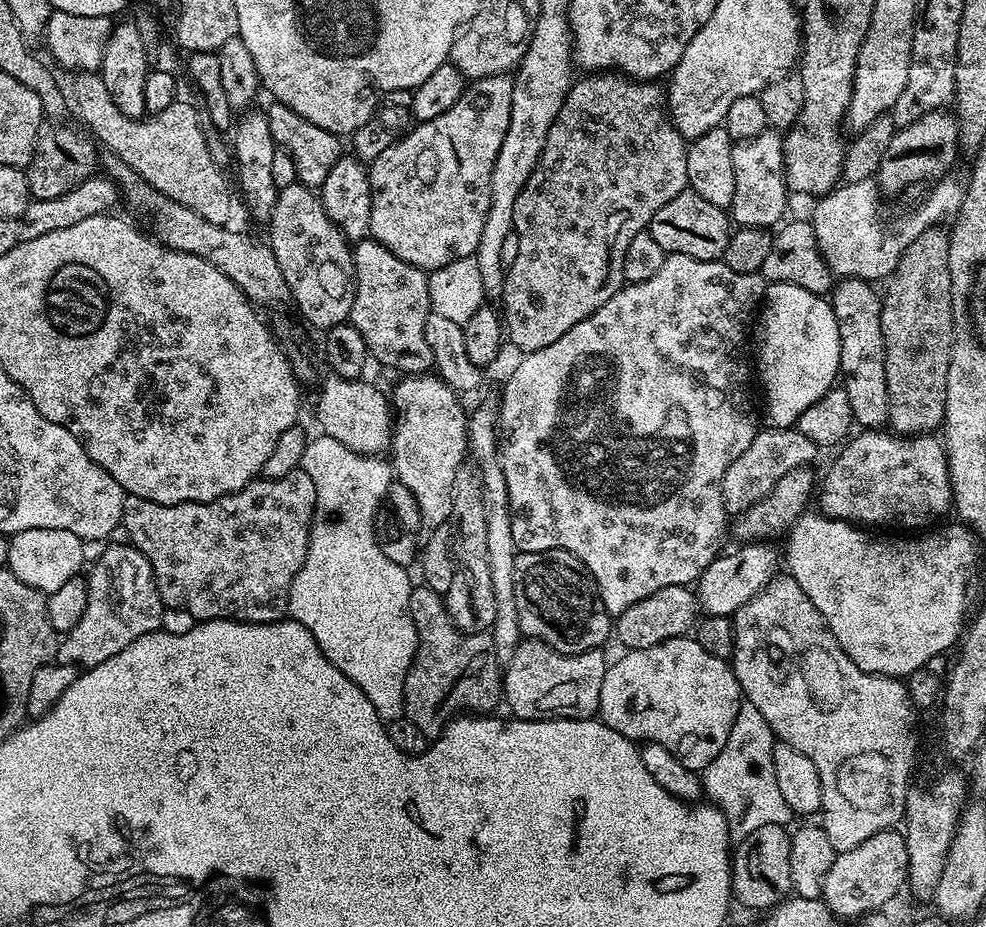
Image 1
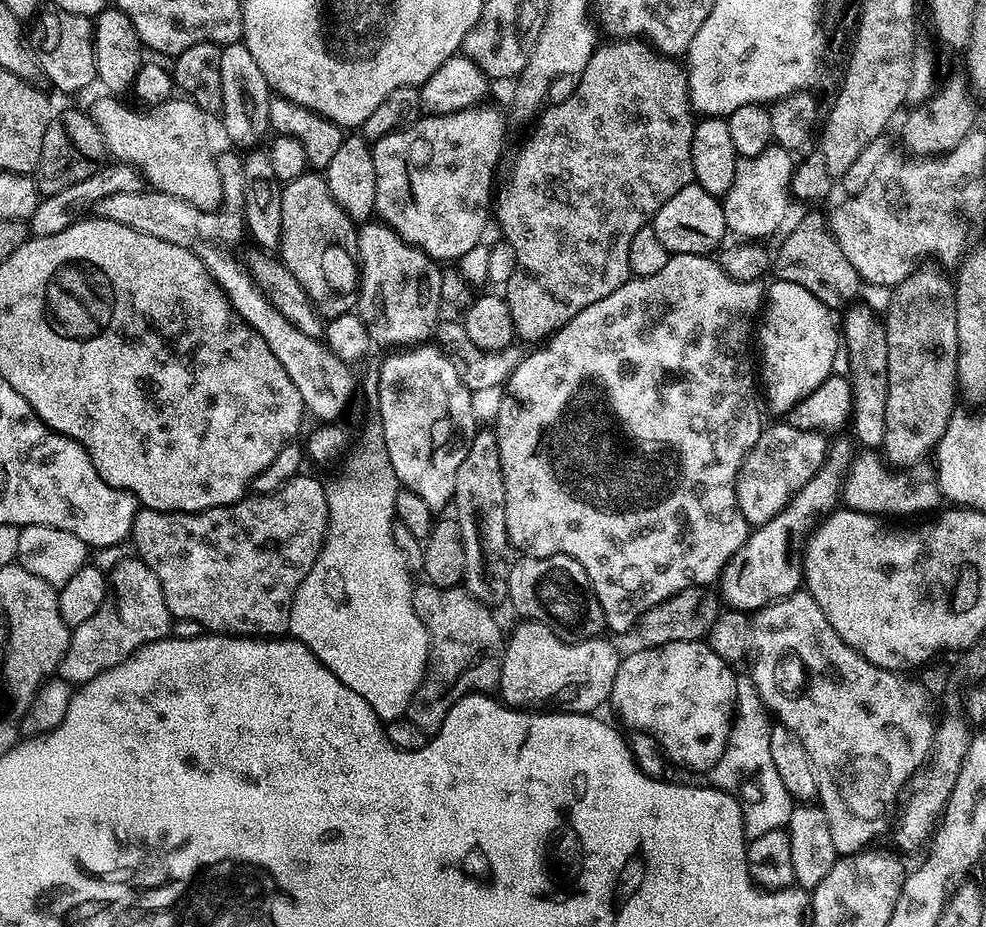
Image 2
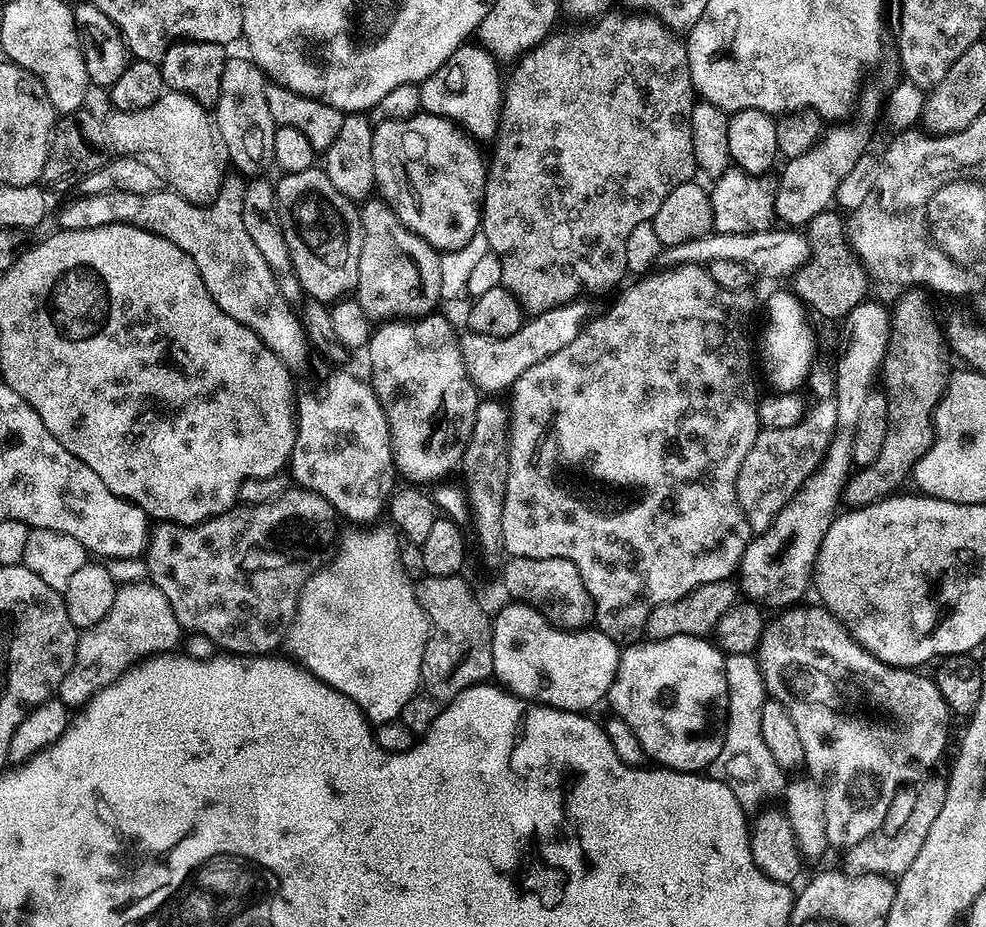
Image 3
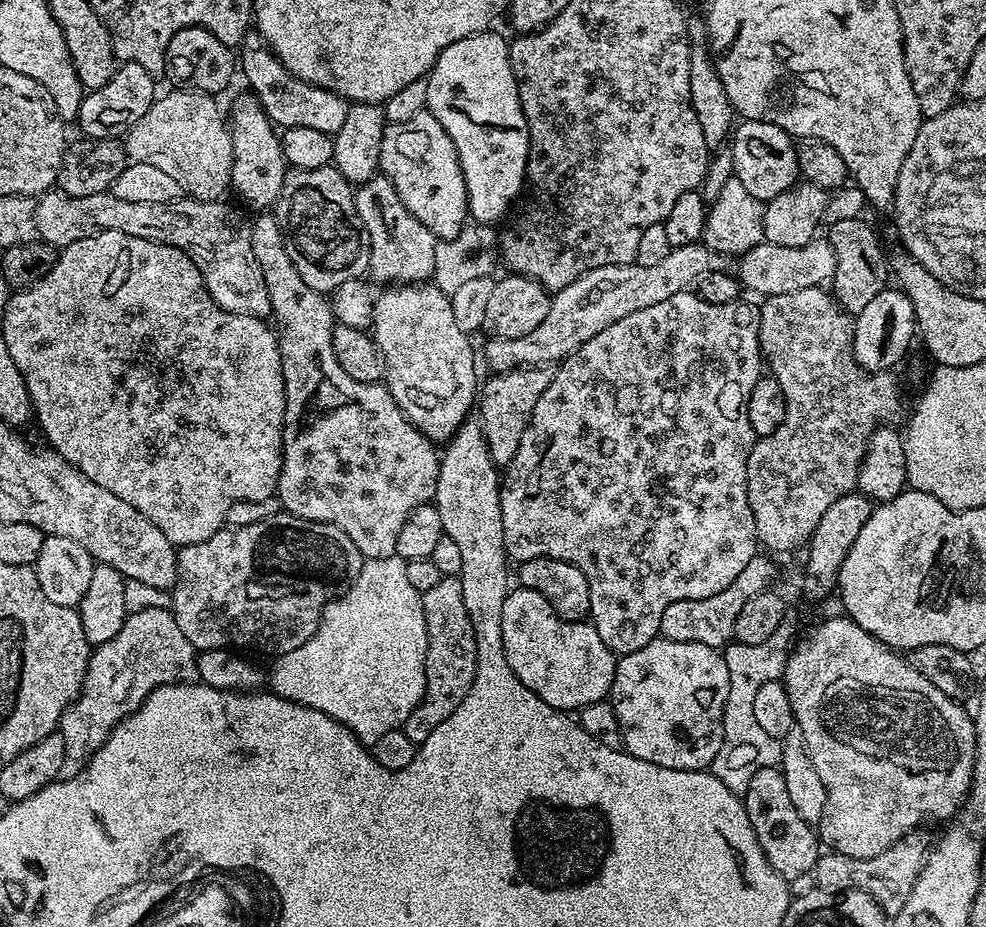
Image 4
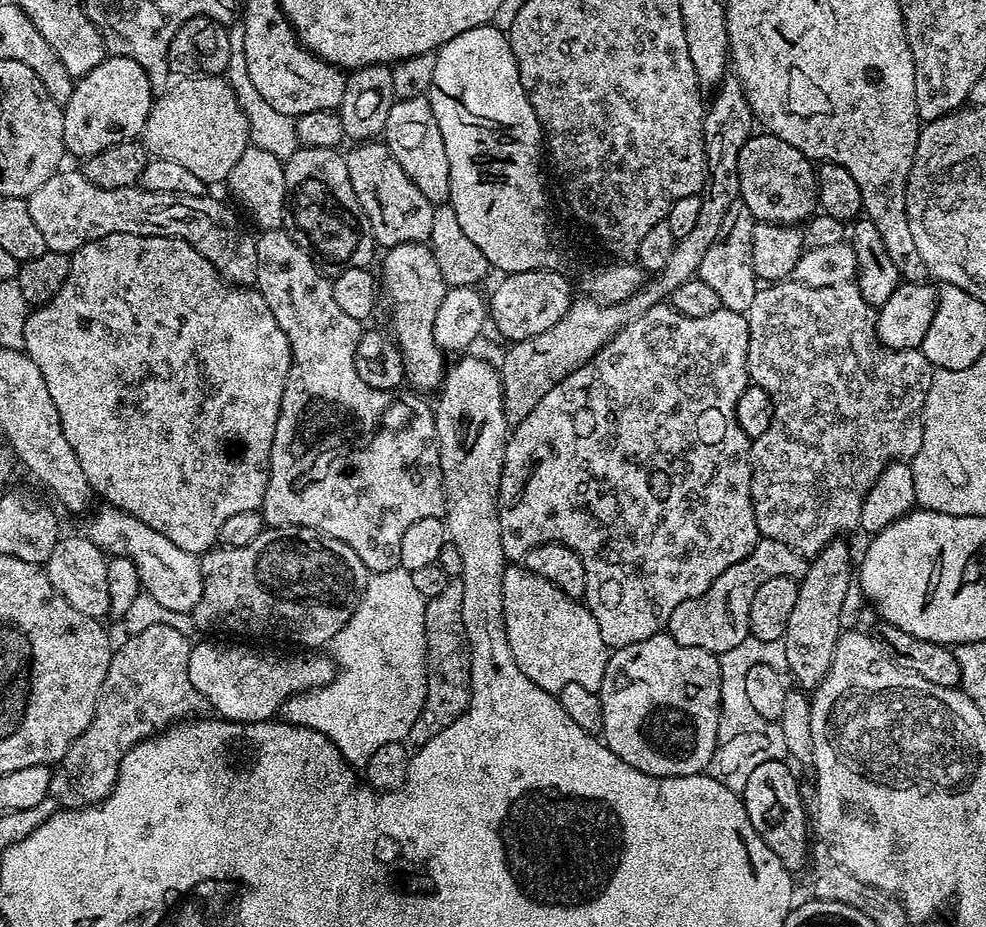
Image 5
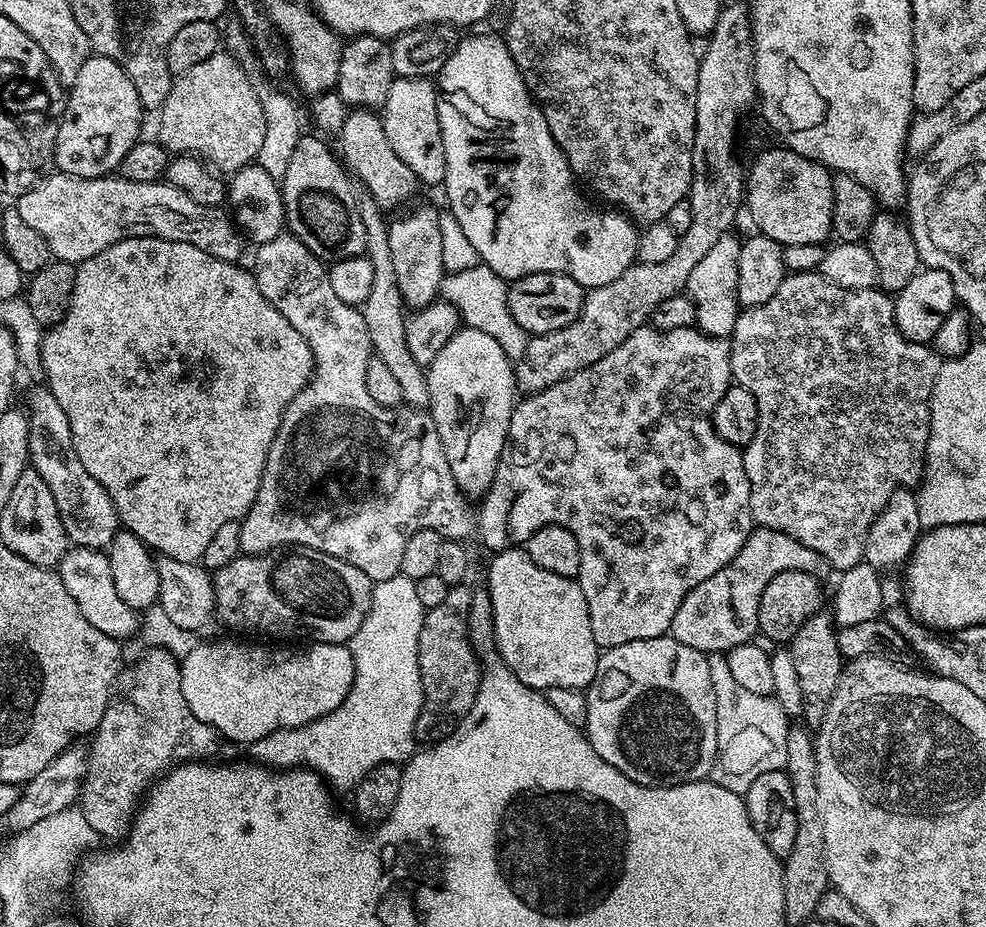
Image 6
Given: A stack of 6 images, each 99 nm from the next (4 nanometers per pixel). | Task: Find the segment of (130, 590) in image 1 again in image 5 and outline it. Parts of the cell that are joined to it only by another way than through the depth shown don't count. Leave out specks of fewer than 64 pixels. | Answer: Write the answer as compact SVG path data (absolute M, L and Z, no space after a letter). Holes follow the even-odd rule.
M148 624L141 632L136 632L124 645L112 653L110 670L106 670L106 682L102 682L100 700L96 703L94 718L90 726L66 750L62 767L72 779L72 788L81 796L81 801L89 805L99 804L112 792L116 784L116 775L124 753L133 748L140 740L163 732L177 722L195 717L201 707L205 707L204 697L194 690L190 682L190 654L192 644L172 624Z

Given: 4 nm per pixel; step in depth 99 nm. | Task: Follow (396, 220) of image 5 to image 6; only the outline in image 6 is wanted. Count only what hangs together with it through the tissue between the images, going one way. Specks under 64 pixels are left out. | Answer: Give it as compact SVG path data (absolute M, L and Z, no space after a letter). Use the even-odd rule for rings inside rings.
M366 108L349 111L338 143L338 152L347 171L357 175L366 184L380 209L396 208L403 200L408 200L415 194L418 181L414 170L410 170L410 166L406 166L406 162L402 162L398 154L394 154L394 146L390 146L386 138L384 121L375 111Z

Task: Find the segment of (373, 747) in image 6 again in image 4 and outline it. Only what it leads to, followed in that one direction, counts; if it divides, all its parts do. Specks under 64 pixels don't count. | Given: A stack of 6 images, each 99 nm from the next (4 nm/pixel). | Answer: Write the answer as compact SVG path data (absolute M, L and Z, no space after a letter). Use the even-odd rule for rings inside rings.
M395 555L390 558L378 558L377 560L365 559L362 570L358 574L358 578L354 578L354 582L347 590L341 592L335 600L330 600L324 608L324 613L320 616L320 625L314 634L306 642L302 642L302 646L298 646L298 650L284 650L279 653L280 656L272 664L272 673L267 673L266 680L270 683L271 691L277 696L282 696L287 700L292 700L296 704L301 704L307 708L314 710L322 710L324 714L330 718L334 718L339 724L344 724L358 737L361 744L370 746L374 742L378 742L378 738L382 738L382 734L395 728L403 728L406 718L410 718L410 714L414 710L414 706L418 706L418 702L424 699L424 691L426 690L426 670L424 663L426 662L426 650L428 649L428 631L426 630L426 618L424 617L424 601L422 594L418 590L414 590L414 585L408 581L406 575L406 560Z

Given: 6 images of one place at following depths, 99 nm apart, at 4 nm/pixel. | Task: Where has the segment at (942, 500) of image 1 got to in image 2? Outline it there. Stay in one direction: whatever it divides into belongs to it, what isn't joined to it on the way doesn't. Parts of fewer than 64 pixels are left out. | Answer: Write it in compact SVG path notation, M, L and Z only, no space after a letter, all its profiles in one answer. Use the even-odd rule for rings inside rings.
M872 450L861 451L853 459L848 475L844 477L842 489L843 503L848 503L845 505L851 511L868 512L872 516L912 516L915 512L928 512L931 508L941 507L940 490L931 479L911 480L908 477L911 475L900 470L889 470L885 466L885 461Z

